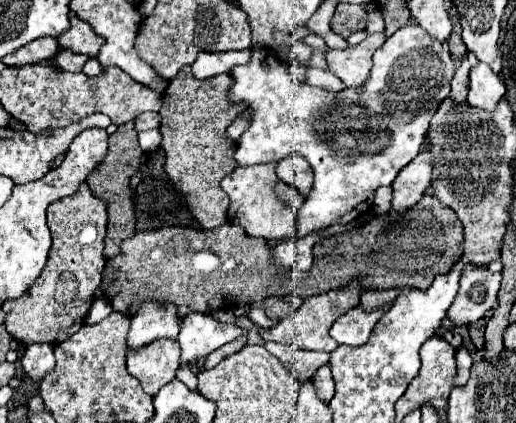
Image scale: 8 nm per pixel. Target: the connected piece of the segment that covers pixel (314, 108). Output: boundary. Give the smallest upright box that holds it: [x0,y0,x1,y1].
[230,24,456,238]

